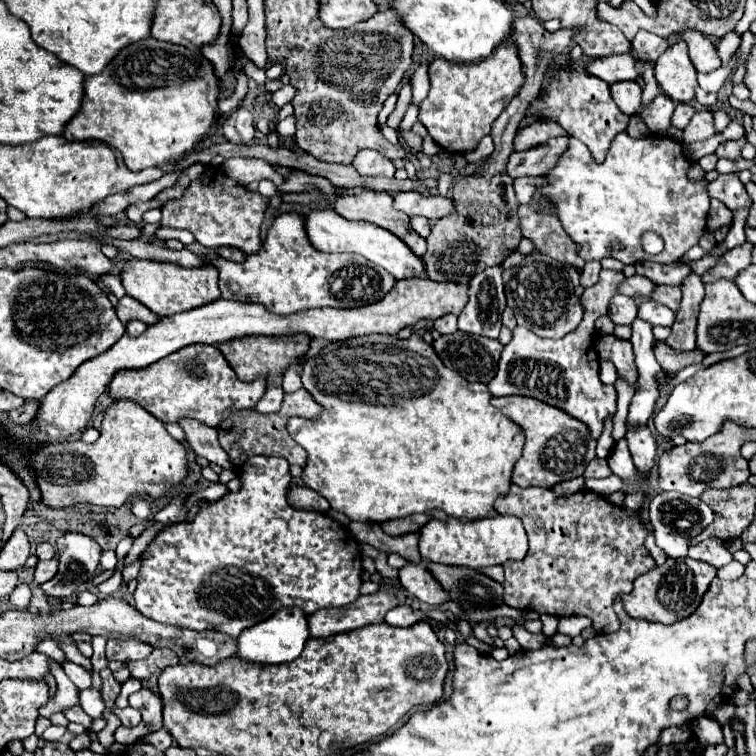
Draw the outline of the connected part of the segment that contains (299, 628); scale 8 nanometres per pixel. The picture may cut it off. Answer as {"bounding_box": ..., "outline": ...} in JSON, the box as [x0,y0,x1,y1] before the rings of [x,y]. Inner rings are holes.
{"bounding_box":[235,608,309,664],"outline":[[[283,608],[269,620],[263,620],[257,626],[245,628],[237,638],[237,654],[235,656],[241,660],[247,660],[247,662],[257,662],[257,664],[293,662],[301,654],[301,650],[307,642],[307,636],[309,636],[307,614],[299,612],[297,608]]]}

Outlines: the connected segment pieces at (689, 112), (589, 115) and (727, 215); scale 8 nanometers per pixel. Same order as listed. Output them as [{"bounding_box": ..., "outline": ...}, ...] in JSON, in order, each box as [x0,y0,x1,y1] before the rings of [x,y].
[{"bounding_box":[671,104,697,130],"outline":[[[677,104],[675,110],[677,110],[677,112],[675,112],[675,116],[671,118],[671,124],[673,124],[675,128],[679,128],[679,130],[683,130],[683,128],[689,124],[689,120],[693,118],[693,114],[697,112],[697,108],[695,108],[693,104]]]},{"bounding_box":[527,70,629,162],"outline":[[[569,70],[555,74],[551,84],[545,88],[545,94],[537,98],[527,112],[527,116],[535,114],[557,120],[569,136],[575,136],[577,140],[587,144],[597,162],[603,162],[603,156],[607,154],[611,140],[615,138],[615,134],[623,132],[629,122],[629,116],[623,114],[619,106],[613,102],[607,82],[585,72],[569,72]]]},{"bounding_box":[707,199,733,232],"outline":[[[717,199],[710,200],[709,218],[707,220],[708,231],[714,232],[724,225],[733,222],[732,211]]]}]

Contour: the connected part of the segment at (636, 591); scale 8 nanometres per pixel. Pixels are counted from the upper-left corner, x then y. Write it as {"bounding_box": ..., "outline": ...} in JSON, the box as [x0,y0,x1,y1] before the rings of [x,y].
{"bounding_box":[623,558,717,624],"outline":[[[693,558],[667,560],[663,566],[657,566],[649,572],[645,572],[643,576],[635,578],[633,590],[629,594],[623,594],[625,610],[631,618],[673,624],[695,612],[695,608],[701,604],[701,598],[707,592],[715,574],[717,574],[717,568],[707,562],[699,562]]]}

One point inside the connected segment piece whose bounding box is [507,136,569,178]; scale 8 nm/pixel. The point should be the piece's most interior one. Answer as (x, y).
(539, 160)

